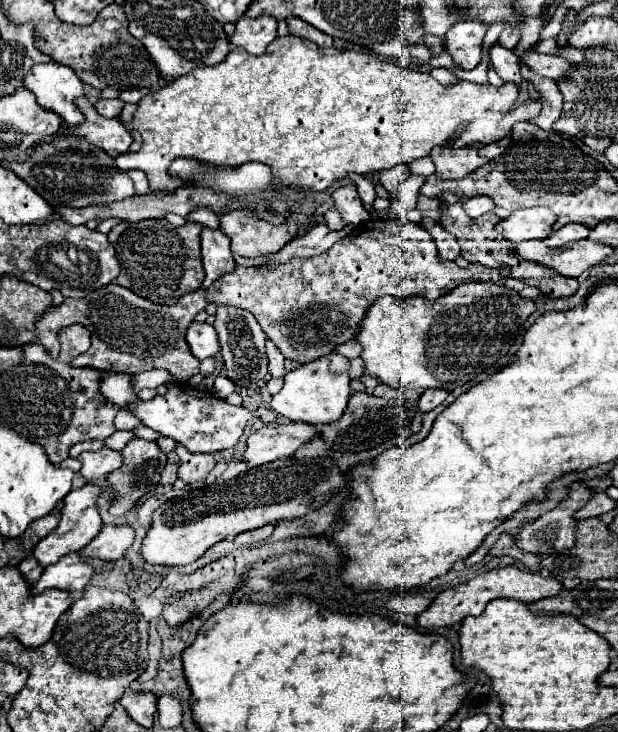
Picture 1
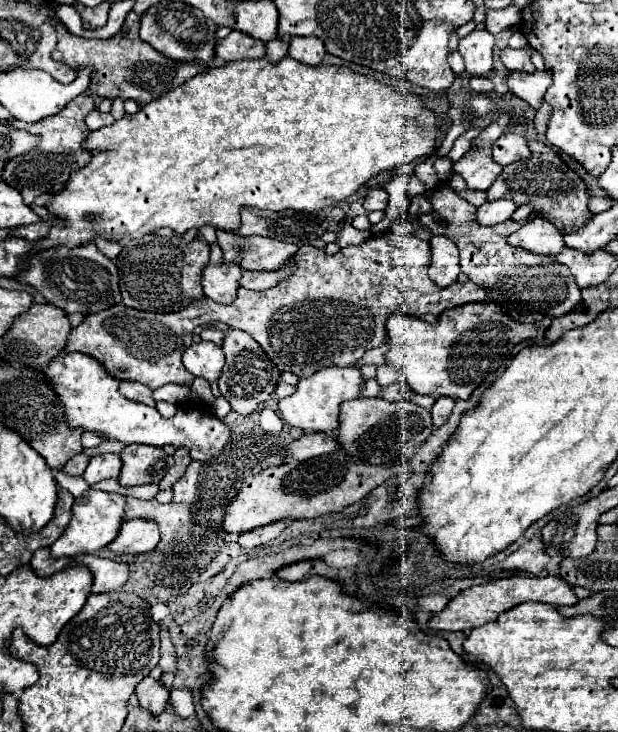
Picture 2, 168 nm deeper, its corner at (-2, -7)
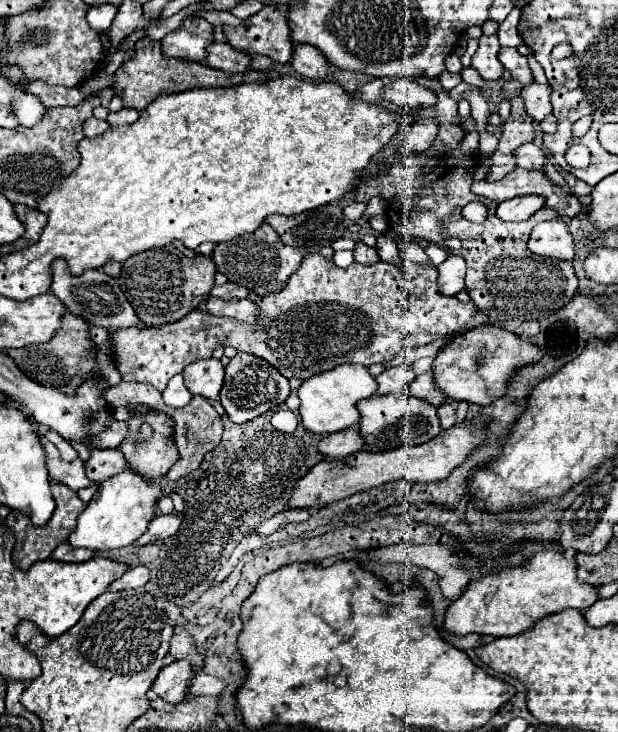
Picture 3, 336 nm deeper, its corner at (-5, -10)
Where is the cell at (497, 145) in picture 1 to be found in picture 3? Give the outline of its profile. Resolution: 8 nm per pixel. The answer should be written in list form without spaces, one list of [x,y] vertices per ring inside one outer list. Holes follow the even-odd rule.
[[[533,143],[519,147],[515,157],[517,157],[517,165],[525,169],[541,169],[547,163],[547,155]]]

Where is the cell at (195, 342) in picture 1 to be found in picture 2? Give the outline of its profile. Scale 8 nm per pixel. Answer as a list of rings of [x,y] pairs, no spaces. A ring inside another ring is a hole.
[[[194,342],[182,356],[182,364],[194,376],[202,376],[208,382],[218,380],[224,366],[224,352],[214,342]]]

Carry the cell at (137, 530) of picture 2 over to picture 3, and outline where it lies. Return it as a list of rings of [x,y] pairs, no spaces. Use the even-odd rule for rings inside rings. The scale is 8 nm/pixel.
[[[157,515],[151,523],[149,523],[149,531],[145,531],[133,545],[147,545],[147,543],[155,543],[159,539],[167,539],[171,535],[177,533],[179,525],[183,523],[183,515]]]

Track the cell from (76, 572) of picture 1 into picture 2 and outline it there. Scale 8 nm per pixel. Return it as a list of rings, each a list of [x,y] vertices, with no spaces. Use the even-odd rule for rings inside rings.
[[[80,556],[72,558],[70,566],[86,566],[92,572],[92,592],[112,592],[118,590],[128,580],[128,566],[124,562],[114,562],[100,556]]]

